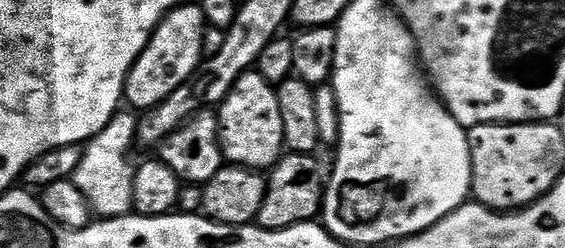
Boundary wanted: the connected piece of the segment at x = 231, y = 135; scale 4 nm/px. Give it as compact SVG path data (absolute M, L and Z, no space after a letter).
M256 71L244 73L219 106L221 155L228 164L268 171L281 160L285 149L283 119L279 116L277 90Z

